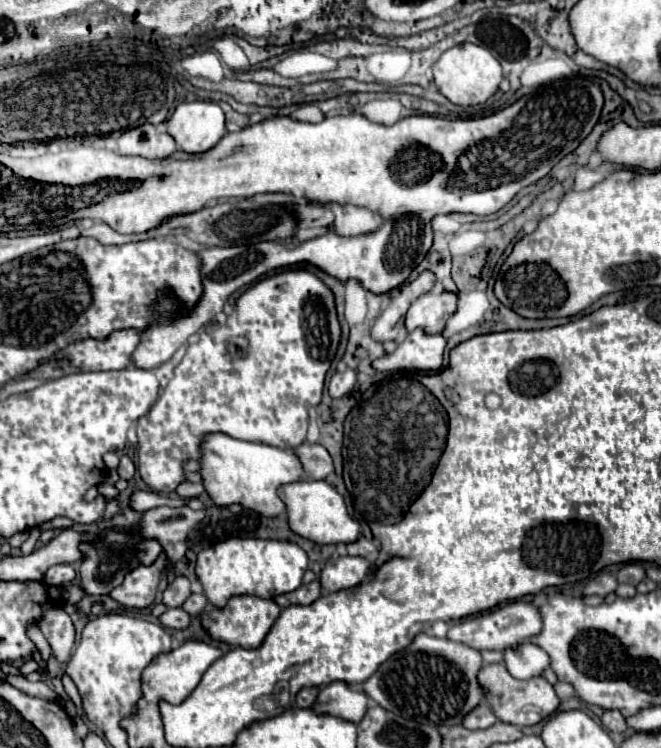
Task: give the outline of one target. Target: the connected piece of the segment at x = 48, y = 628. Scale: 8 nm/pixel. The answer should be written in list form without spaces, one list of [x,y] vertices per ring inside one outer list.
[[[53,608],[41,618],[39,628],[41,628],[43,636],[49,640],[53,656],[59,662],[67,662],[71,658],[71,652],[75,646],[75,628],[73,628],[69,614],[65,610]]]

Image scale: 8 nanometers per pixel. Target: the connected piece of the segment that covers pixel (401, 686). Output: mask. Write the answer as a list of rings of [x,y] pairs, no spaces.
[[[421,632],[405,650],[383,662],[363,684],[363,690],[393,714],[401,714],[417,722],[429,722],[437,728],[441,724],[441,730],[449,730],[451,726],[461,724],[463,718],[485,698],[477,680],[481,666],[483,658],[479,650],[449,638],[435,638]]]

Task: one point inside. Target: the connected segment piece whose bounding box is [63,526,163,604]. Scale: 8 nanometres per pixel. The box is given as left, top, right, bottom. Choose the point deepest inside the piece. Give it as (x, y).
(107, 559)

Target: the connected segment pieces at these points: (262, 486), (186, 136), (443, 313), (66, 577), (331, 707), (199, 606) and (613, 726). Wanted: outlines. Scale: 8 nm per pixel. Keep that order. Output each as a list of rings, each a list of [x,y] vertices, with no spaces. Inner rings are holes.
[[[209,434],[201,450],[203,486],[211,500],[219,506],[241,504],[243,508],[249,508],[265,518],[277,518],[285,512],[285,504],[277,496],[277,488],[289,482],[305,480],[301,460],[295,450],[281,450],[263,442],[245,442],[225,434]]]
[[[181,102],[165,122],[167,132],[183,152],[199,154],[213,148],[225,136],[225,114],[215,102]]]
[[[427,292],[421,298],[417,298],[405,318],[407,330],[415,328],[425,328],[427,334],[437,334],[445,328],[447,320],[455,314],[457,310],[457,294],[455,292]]]
[[[55,564],[45,572],[43,582],[49,586],[59,586],[59,584],[71,582],[73,578],[75,578],[75,570],[69,564]]]
[[[333,682],[321,688],[317,706],[313,710],[325,710],[327,714],[341,714],[341,718],[353,718],[353,722],[361,722],[367,712],[369,696],[355,686],[345,682]]]
[[[191,594],[181,608],[183,608],[187,614],[197,616],[197,614],[201,614],[201,610],[205,608],[205,604],[207,604],[207,598],[205,598],[203,594]]]
[[[605,710],[601,716],[601,722],[611,732],[625,732],[627,730],[627,722],[619,710]]]

